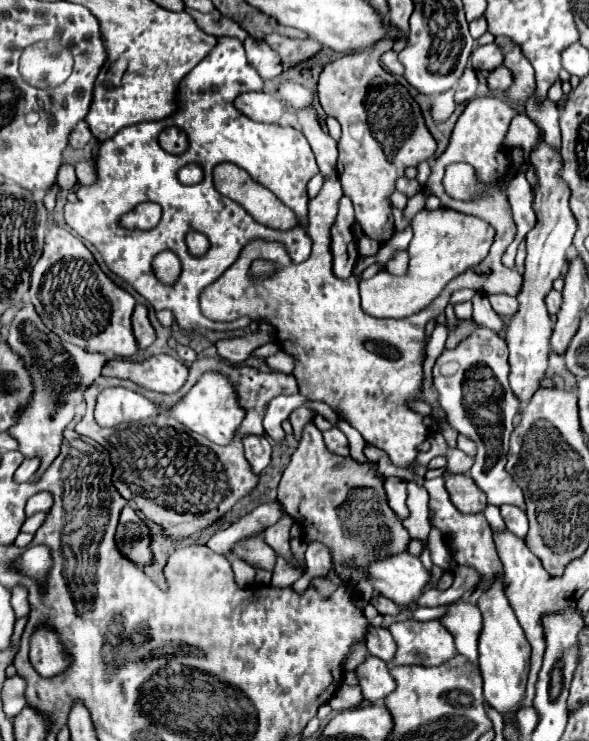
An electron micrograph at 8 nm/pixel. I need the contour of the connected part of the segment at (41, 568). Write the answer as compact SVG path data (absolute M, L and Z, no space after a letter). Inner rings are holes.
M46 546L28 548L28 550L22 554L22 558L18 560L18 566L20 566L26 574L34 576L36 580L44 580L44 572L48 572L50 564L52 564L52 558L50 558L50 552L48 552Z

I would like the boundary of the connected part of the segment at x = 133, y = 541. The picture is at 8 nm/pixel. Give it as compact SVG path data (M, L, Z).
M126 506L120 514L118 530L116 530L116 546L120 548L120 554L134 564L148 566L154 562L152 554L152 536L150 528L138 520L138 514L132 506Z

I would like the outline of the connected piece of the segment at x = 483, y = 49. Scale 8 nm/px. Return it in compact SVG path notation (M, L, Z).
M496 44L476 46L472 50L470 62L474 68L480 68L480 72L488 72L492 68L498 68L502 64L502 50Z

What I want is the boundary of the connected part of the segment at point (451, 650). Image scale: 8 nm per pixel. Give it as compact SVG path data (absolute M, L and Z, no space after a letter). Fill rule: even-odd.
M404 620L390 624L388 630L398 646L396 656L392 660L394 666L440 666L458 652L452 634L438 620Z

